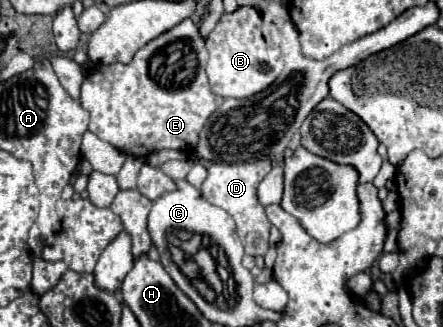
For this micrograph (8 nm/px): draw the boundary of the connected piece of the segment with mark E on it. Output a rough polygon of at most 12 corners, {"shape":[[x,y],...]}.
{"shape":[[187,18],[81,86],[129,156],[191,152],[223,102]]}

